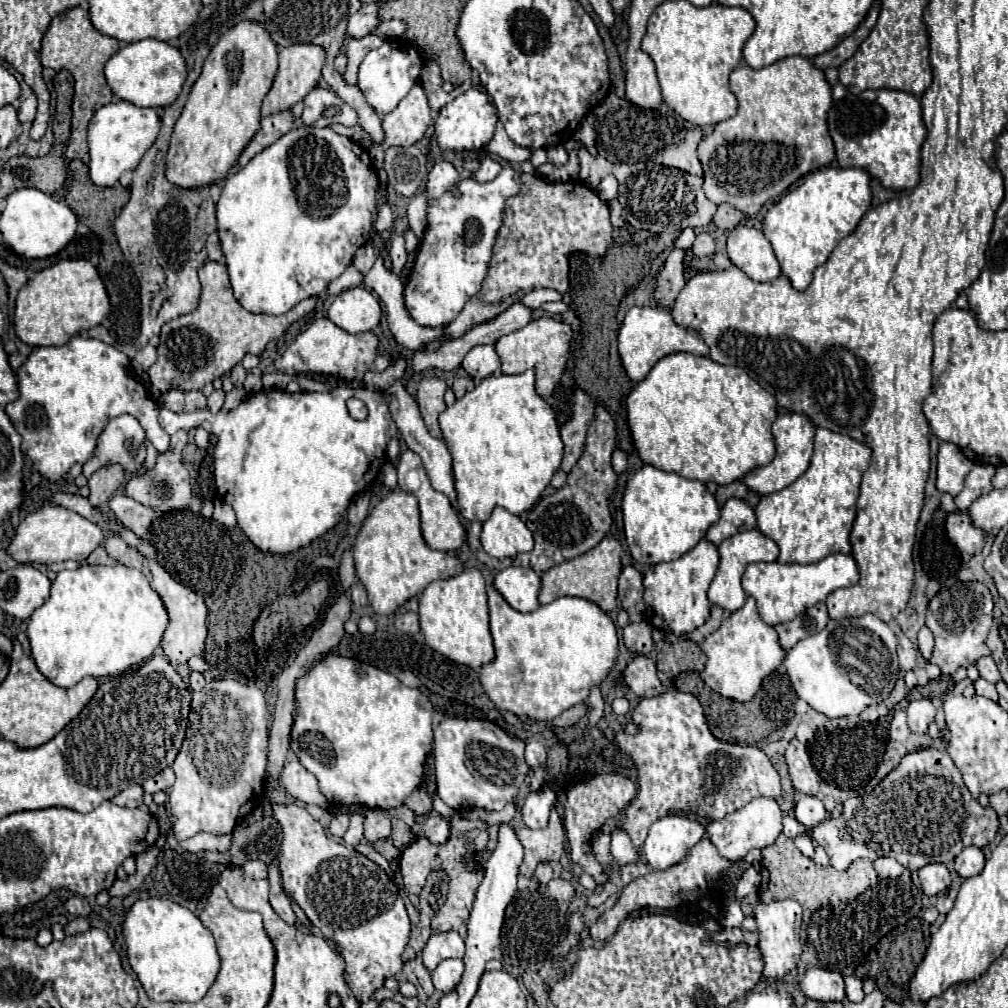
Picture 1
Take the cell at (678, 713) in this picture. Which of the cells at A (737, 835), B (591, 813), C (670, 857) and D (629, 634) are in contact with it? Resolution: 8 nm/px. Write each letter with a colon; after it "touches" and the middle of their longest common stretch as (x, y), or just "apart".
A: touches (742, 807)
B: touches (632, 799)
C: touches (652, 824)
D: apart

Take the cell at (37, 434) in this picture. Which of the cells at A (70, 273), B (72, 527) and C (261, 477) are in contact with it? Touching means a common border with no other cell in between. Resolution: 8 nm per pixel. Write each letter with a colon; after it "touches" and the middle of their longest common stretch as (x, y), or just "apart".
A: touches (57, 345)
B: apart
C: touches (160, 423)

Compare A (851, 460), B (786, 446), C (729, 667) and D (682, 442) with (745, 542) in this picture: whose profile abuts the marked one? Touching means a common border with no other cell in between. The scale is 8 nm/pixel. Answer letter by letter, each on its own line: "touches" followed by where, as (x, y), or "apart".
A: touches (772, 540)
B: apart
C: touches (738, 608)
D: apart

